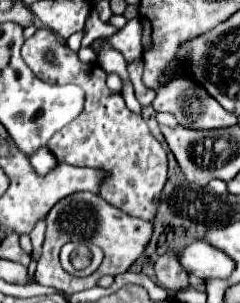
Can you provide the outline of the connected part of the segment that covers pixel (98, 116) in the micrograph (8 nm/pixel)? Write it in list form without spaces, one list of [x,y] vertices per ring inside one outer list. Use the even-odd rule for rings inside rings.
[[[37,29],[33,37],[25,39],[21,55],[29,69],[41,81],[75,83],[85,91],[83,113],[67,127],[57,131],[47,143],[55,159],[59,163],[103,171],[105,179],[99,185],[99,197],[131,217],[151,221],[157,211],[161,189],[167,181],[167,153],[161,147],[161,143],[149,133],[143,117],[129,111],[121,93],[109,91],[109,87],[105,85],[107,73],[99,65],[79,61],[77,53],[73,53],[67,45],[57,41],[53,31]],[[45,45],[55,45],[55,65],[45,65]]]

